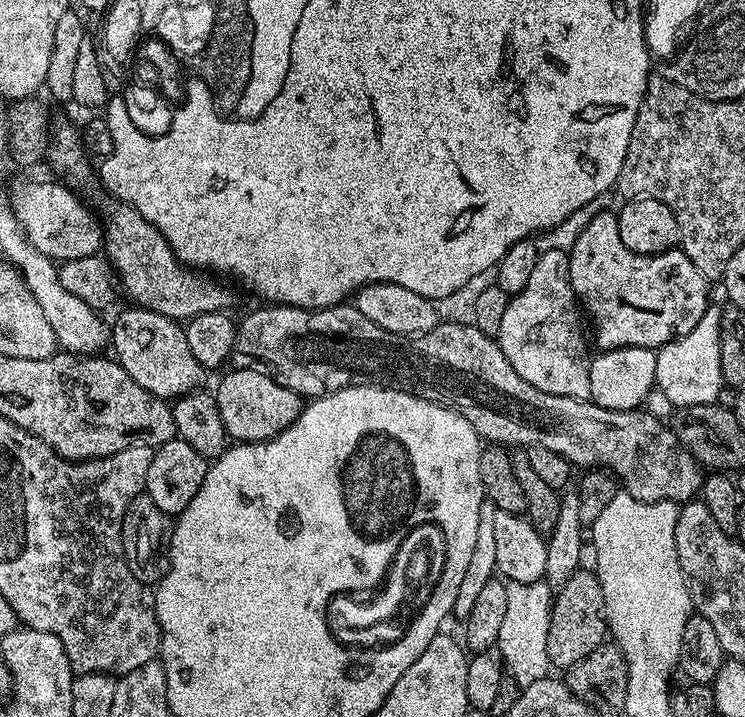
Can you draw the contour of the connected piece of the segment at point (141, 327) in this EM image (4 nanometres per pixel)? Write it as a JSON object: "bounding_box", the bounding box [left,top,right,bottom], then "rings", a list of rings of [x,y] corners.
{"bounding_box":[110,306,206,402],"rings":[[[128,306],[128,309],[110,324],[110,348],[115,359],[150,394],[169,402],[188,392],[195,392],[206,376],[206,369],[194,358],[186,343],[184,328],[179,323],[154,310]]]}

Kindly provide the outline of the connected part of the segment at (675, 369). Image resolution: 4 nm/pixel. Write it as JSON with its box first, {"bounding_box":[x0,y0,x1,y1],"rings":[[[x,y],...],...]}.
{"bounding_box":[655,306,725,409],"rings":[[[710,306],[690,334],[663,344],[656,352],[655,387],[670,403],[677,404],[677,409],[717,403],[720,390],[725,387],[720,349],[720,313],[719,307]]]}

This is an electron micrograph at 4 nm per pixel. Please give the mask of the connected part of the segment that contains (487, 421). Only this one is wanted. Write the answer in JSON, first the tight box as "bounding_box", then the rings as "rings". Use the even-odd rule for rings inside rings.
{"bounding_box":[230,302,701,503],"rings":[[[352,302],[335,304],[329,308],[291,308],[288,304],[260,307],[264,308],[250,313],[244,321],[241,319],[237,323],[236,341],[232,347],[230,357],[231,363],[238,368],[249,368],[250,370],[258,370],[262,374],[266,374],[270,378],[274,378],[274,382],[278,386],[286,386],[286,390],[294,390],[301,398],[319,398],[328,395],[329,392],[337,392],[343,388],[352,388],[355,384],[378,384],[382,388],[397,388],[403,392],[409,392],[415,396],[433,400],[435,404],[443,404],[445,408],[452,408],[458,414],[462,414],[462,418],[466,418],[466,422],[470,422],[470,426],[474,426],[474,430],[480,437],[493,445],[513,446],[512,444],[524,444],[523,446],[531,446],[537,444],[538,446],[546,446],[546,450],[554,450],[554,454],[562,454],[562,458],[566,458],[569,464],[577,469],[578,467],[580,467],[580,470],[601,469],[614,476],[622,485],[623,491],[628,492],[633,498],[644,503],[658,503],[663,500],[687,501],[690,493],[684,489],[684,476],[698,475],[697,477],[699,477],[701,475],[701,465],[697,464],[696,459],[680,443],[679,435],[673,429],[671,432],[658,417],[651,416],[650,413],[644,412],[645,410],[637,410],[635,408],[630,410],[610,410],[592,403],[591,399],[579,400],[569,396],[546,394],[542,390],[530,386],[530,382],[526,382],[526,378],[522,378],[522,374],[518,374],[518,370],[514,370],[514,366],[510,366],[506,354],[502,354],[499,339],[482,334],[482,330],[478,330],[476,325],[471,322],[465,322],[465,324],[441,322],[437,324],[434,330],[430,330],[421,336],[399,336],[398,334],[390,334],[390,330],[382,330],[382,326],[374,326],[374,322],[370,322],[370,318],[366,318],[366,314],[362,314],[362,310],[358,310],[355,303]]]}

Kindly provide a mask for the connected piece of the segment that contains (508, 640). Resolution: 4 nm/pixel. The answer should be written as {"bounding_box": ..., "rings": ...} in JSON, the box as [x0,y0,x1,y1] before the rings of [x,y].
{"bounding_box":[497,581,554,687],"rings":[[[547,581],[534,583],[507,583],[506,616],[498,632],[497,648],[503,658],[505,671],[519,687],[541,680],[549,675],[551,664],[546,654],[546,634],[549,632],[549,614],[554,599]]]}

